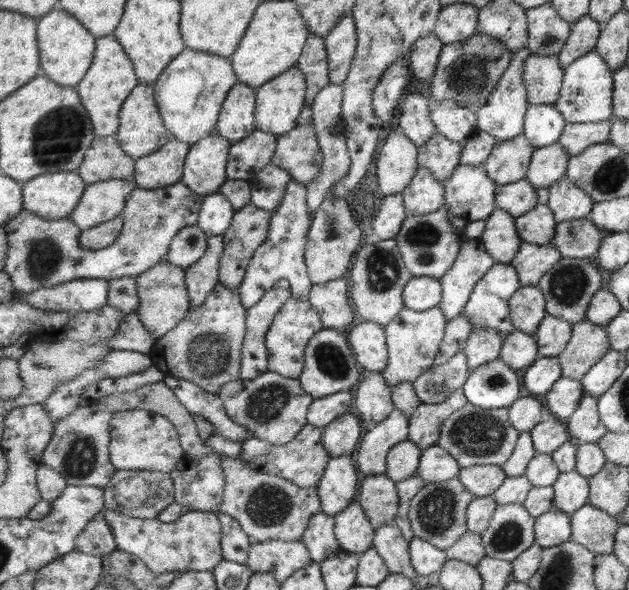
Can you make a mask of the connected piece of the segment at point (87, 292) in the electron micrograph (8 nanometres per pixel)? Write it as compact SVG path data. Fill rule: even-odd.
M77 279L57 286L43 286L27 295L27 300L38 309L48 311L92 311L107 305L109 285L110 281L105 279Z

